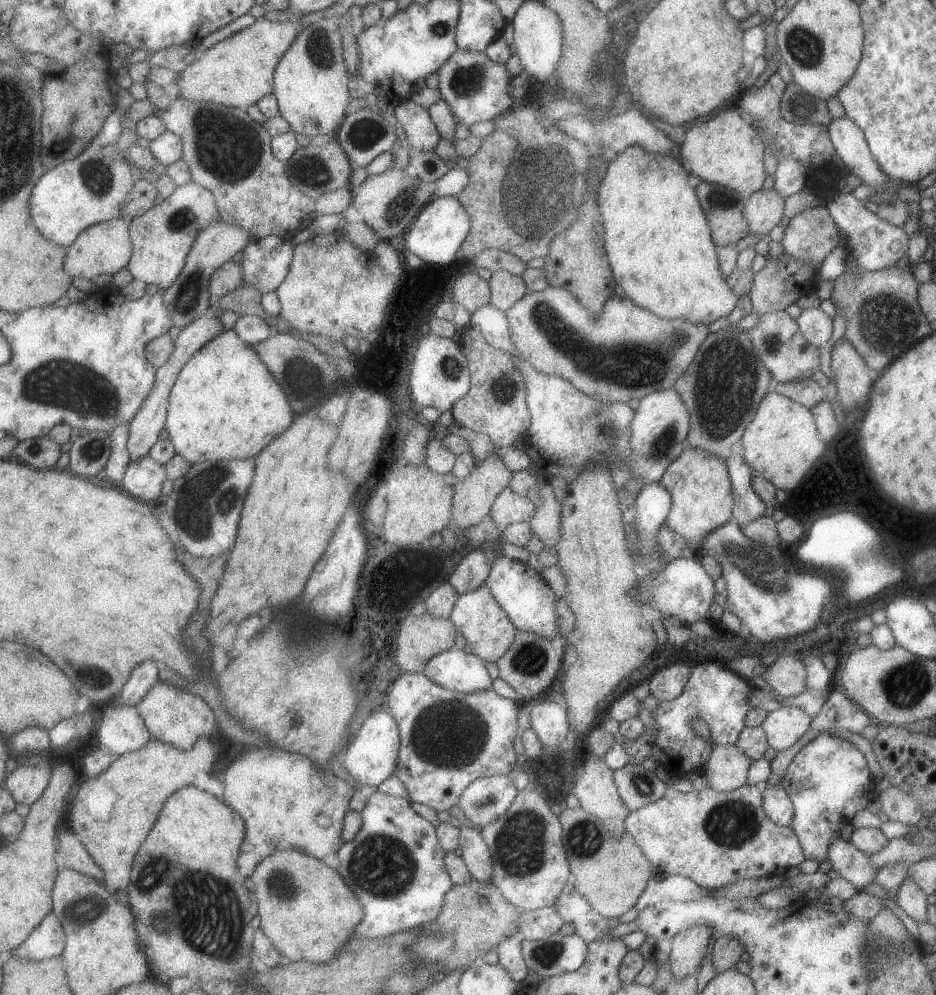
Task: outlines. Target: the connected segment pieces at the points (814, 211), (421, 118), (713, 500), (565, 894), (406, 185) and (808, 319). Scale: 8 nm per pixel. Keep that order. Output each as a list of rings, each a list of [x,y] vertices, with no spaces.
[[[824,205],[805,208],[789,220],[780,241],[784,253],[818,272],[825,257],[837,247],[841,233]]]
[[[410,99],[396,105],[393,119],[405,130],[411,148],[419,152],[435,151],[442,140],[429,110]]]
[[[685,446],[679,458],[673,460],[663,472],[660,484],[671,498],[665,526],[696,551],[701,548],[707,532],[732,521],[733,496],[723,459]]]
[[[572,880],[563,886],[553,907],[562,923],[571,925],[574,934],[587,944],[601,938],[601,934],[607,929],[609,919],[602,918],[590,908],[587,900],[573,888]]]
[[[394,166],[378,176],[369,175],[354,192],[352,206],[375,232],[386,230],[389,241],[399,242],[434,198],[433,194],[419,189],[421,182],[421,178],[412,178],[405,170]]]
[[[819,307],[801,309],[795,323],[800,336],[813,348],[823,347],[832,336],[832,319]]]

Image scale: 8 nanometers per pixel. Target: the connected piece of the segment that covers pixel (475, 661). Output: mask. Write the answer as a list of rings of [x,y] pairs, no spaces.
[[[457,647],[435,656],[424,674],[436,684],[463,694],[491,690],[485,661]]]

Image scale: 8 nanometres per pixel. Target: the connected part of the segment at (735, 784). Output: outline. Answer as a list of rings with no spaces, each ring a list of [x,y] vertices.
[[[734,744],[714,746],[703,766],[702,778],[709,782],[709,789],[729,792],[746,784],[751,762]]]

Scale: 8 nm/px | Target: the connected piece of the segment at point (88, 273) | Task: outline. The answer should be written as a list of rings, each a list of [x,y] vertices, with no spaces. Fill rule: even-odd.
[[[122,217],[105,220],[87,228],[78,240],[75,240],[75,244],[68,248],[66,270],[71,277],[82,277],[94,282],[102,274],[117,274],[119,270],[128,267],[133,256],[134,241],[131,239],[130,222]]]

